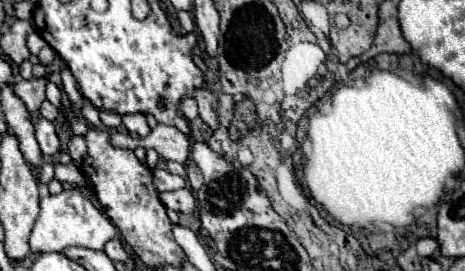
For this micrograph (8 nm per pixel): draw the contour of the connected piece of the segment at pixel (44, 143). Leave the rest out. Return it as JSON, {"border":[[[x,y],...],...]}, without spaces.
{"border":[[[39,117],[35,121],[35,139],[41,147],[41,153],[45,157],[55,157],[59,153],[59,139],[55,135],[55,127],[51,121],[47,121],[45,117]]]}

